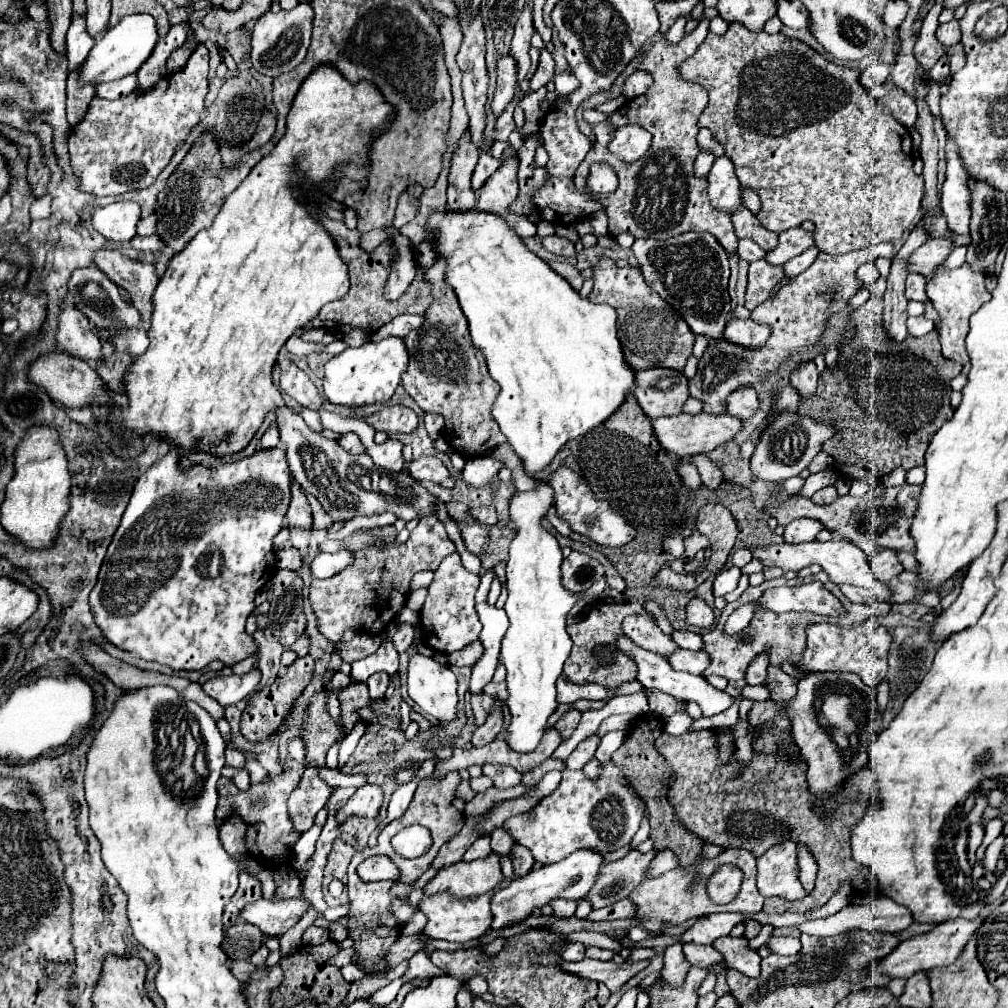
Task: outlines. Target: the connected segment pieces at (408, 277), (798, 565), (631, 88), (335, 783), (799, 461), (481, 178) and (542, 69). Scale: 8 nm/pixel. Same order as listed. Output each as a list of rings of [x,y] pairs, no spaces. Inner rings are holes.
[[[394,231],[392,239],[396,241],[398,245],[398,253],[400,257],[394,259],[392,263],[392,273],[388,277],[388,283],[386,283],[386,299],[394,301],[398,299],[410,285],[410,281],[414,279],[414,269],[416,269],[416,263],[412,259],[412,245],[410,245],[410,239],[400,235],[398,231]]]
[[[808,541],[808,543],[798,543],[798,545],[780,543],[780,545],[768,545],[764,549],[754,549],[752,555],[758,557],[766,567],[780,567],[782,571],[800,571],[802,567],[808,567],[808,565],[816,563],[828,573],[830,581],[834,581],[838,585],[840,583],[850,583],[850,585],[872,589],[874,595],[878,597],[878,601],[884,601],[884,603],[890,603],[890,597],[892,597],[892,589],[884,583],[878,583],[878,579],[872,573],[868,557],[852,541],[826,541],[826,543]]]
[[[636,71],[634,75],[630,75],[624,83],[624,95],[634,99],[636,95],[642,95],[644,89],[650,89],[648,85],[654,81],[654,77],[648,71]]]
[[[328,765],[320,767],[320,777],[328,783],[328,787],[360,787],[366,783],[362,775],[344,775],[340,769],[332,769]]]
[[[784,411],[784,413],[776,415],[774,421],[770,423],[770,427],[762,433],[760,443],[756,445],[756,451],[750,459],[752,473],[766,483],[780,483],[780,481],[786,481],[788,477],[800,475],[800,471],[804,471],[810,465],[810,461],[820,453],[822,443],[830,435],[834,435],[834,427],[822,425],[822,423],[810,421],[808,417],[800,417],[800,415]],[[794,431],[804,435],[804,439],[794,439]]]
[[[480,153],[480,161],[478,161],[478,165],[476,165],[476,169],[474,169],[474,175],[472,175],[472,189],[478,191],[478,189],[486,183],[486,179],[488,179],[498,167],[500,167],[500,159],[492,157],[490,153]]]
[[[542,49],[542,53],[540,53],[540,67],[534,73],[534,77],[530,79],[530,89],[536,91],[536,89],[544,87],[548,81],[552,81],[554,71],[556,71],[556,63],[554,63],[552,53],[548,49]]]

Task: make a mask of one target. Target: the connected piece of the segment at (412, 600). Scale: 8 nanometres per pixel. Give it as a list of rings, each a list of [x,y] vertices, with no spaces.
[[[420,588],[418,590],[412,591],[408,595],[406,606],[413,611],[420,610],[426,599],[426,596],[427,588]]]

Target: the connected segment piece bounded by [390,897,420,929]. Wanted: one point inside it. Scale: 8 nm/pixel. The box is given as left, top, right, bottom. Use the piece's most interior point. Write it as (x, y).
(402, 911)

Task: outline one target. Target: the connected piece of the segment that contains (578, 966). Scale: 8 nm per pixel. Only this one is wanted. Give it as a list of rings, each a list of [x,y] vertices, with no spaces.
[[[582,959],[580,963],[562,961],[562,969],[570,971],[570,973],[578,973],[580,977],[586,977],[592,981],[600,981],[600,983],[608,985],[608,989],[612,993],[618,991],[630,977],[634,977],[648,965],[650,965],[650,959],[636,961],[636,963],[624,961],[622,965],[616,965],[612,961],[596,961],[596,959]]]

